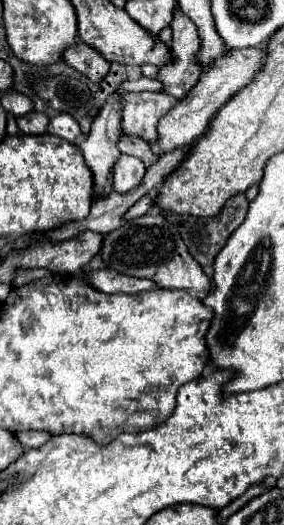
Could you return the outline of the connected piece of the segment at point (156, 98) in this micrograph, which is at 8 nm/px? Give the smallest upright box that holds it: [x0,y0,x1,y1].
[122,92,178,142]

